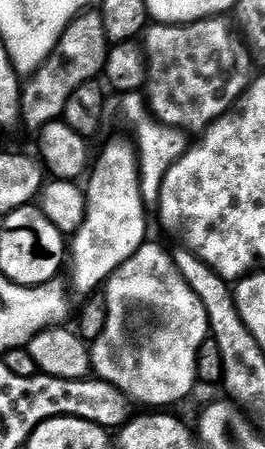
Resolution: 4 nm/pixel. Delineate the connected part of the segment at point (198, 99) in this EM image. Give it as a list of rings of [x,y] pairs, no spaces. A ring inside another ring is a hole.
[[[220,21],[152,23],[142,37],[142,48],[148,54],[146,102],[151,115],[188,135],[203,133],[241,100],[246,89],[246,81],[236,74],[237,42],[234,39],[232,42],[227,27]]]

